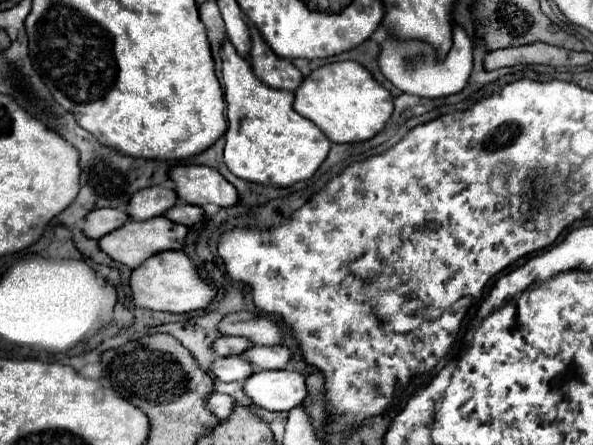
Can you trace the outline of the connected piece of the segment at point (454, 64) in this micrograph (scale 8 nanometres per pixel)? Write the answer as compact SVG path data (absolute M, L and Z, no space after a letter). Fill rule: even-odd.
M453 23L453 47L443 59L439 59L437 51L425 41L401 41L389 35L381 41L379 67L381 67L381 73L403 93L411 93L427 99L455 95L467 85L467 79L471 75L473 43L465 33L465 29Z

